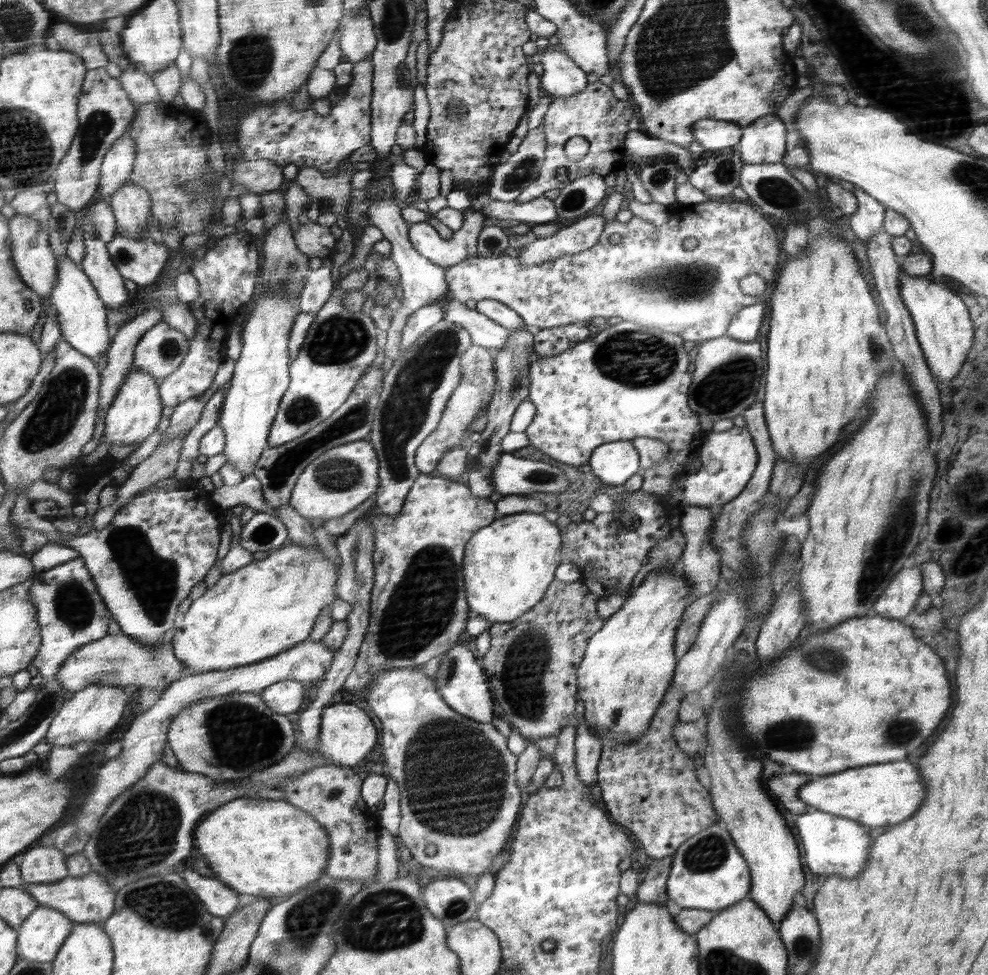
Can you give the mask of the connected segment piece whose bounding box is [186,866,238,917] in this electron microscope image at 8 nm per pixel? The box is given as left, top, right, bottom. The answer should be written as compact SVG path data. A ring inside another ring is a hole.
M196 866L186 870L186 880L205 902L208 910L219 917L234 914L238 908L238 892L216 880L212 874L202 876Z

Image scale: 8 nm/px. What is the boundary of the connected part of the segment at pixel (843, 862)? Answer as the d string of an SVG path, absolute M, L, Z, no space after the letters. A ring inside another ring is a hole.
M814 808L796 818L796 830L804 848L806 866L813 873L826 875L842 875L842 877L856 877L862 873L868 856L870 856L870 838L868 838L868 826L858 824L850 818L834 816L834 814L822 812Z

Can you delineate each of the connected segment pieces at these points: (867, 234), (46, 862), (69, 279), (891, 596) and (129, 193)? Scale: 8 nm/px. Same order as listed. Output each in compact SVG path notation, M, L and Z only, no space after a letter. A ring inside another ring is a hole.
M854 186L852 194L857 198L858 210L850 214L850 230L854 231L864 246L868 246L872 242L872 236L883 228L887 206L858 186Z
M37 844L24 854L21 863L25 884L57 883L70 877L69 861L57 846Z
M62 257L59 262L59 280L51 298L55 308L53 312L62 324L64 340L97 361L101 354L108 354L113 342L110 338L110 326L108 326L108 306L82 265L70 257Z
M912 565L898 571L878 602L874 603L874 614L902 621L914 608L922 592L922 576L920 569Z
M128 181L118 190L111 205L118 219L120 235L134 239L146 238L148 218L153 213L154 206L148 189Z

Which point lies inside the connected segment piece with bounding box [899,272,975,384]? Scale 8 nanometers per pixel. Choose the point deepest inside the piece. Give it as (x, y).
(944, 328)

